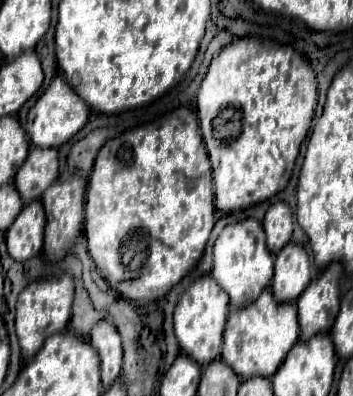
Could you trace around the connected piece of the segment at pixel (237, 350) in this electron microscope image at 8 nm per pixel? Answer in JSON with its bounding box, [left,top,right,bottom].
[222,289,298,377]

